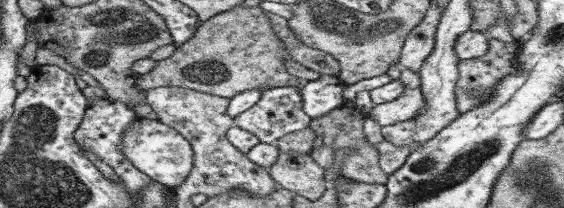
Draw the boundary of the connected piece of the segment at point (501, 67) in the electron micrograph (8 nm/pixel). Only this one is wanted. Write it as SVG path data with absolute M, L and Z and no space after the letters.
M489 37L488 49L485 54L458 62L459 76L456 82L456 104L460 114L487 103L494 95L494 86L499 84L507 75L518 72L515 63L518 49L519 41L503 42Z

